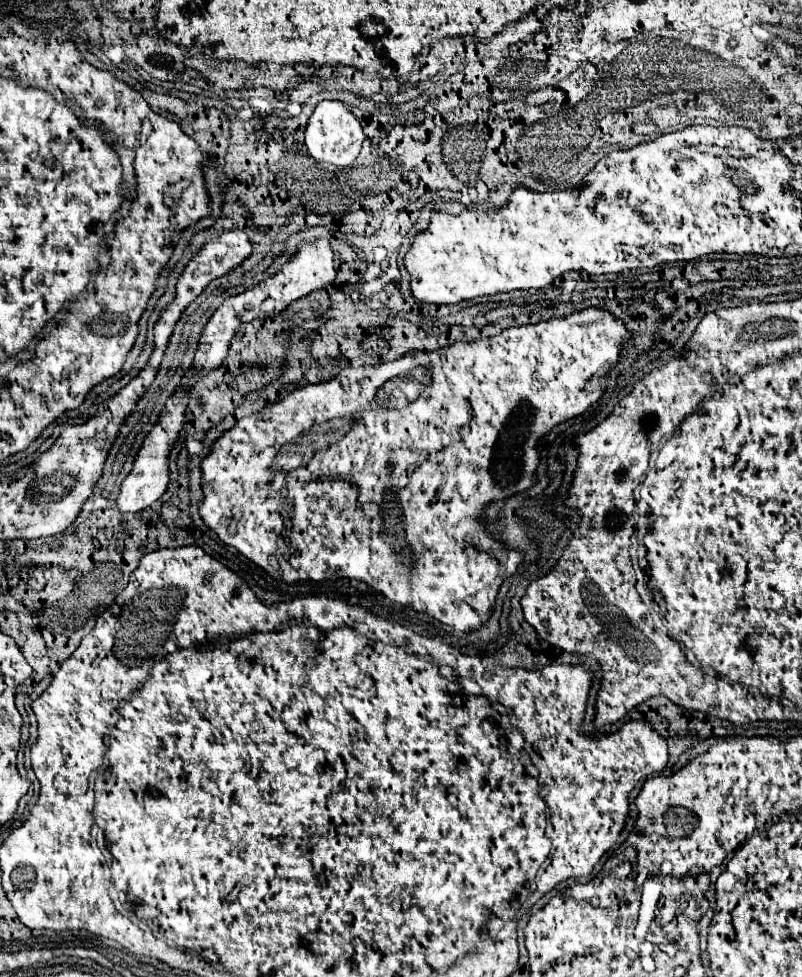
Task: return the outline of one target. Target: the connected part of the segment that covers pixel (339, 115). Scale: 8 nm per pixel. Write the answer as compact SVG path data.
M323 100L321 104L317 104L305 130L305 146L309 154L319 162L329 162L335 166L349 166L357 158L363 138L365 136L359 120L347 110L343 102L335 100Z

